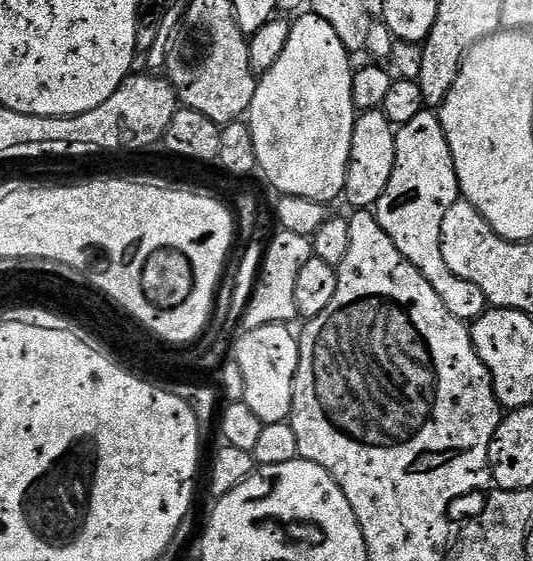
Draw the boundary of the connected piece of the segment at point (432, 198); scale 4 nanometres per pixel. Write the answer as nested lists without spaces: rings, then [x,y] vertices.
[[[424,110],[417,118],[398,125],[393,174],[389,174],[389,186],[385,186],[385,194],[381,194],[374,206],[375,217],[381,230],[393,238],[393,246],[397,246],[403,257],[423,275],[425,282],[437,290],[437,298],[445,302],[445,310],[449,310],[453,318],[474,322],[489,307],[485,294],[481,294],[481,289],[473,286],[473,282],[457,278],[441,254],[441,222],[445,214],[449,214],[449,206],[460,198],[453,154],[438,115]]]

